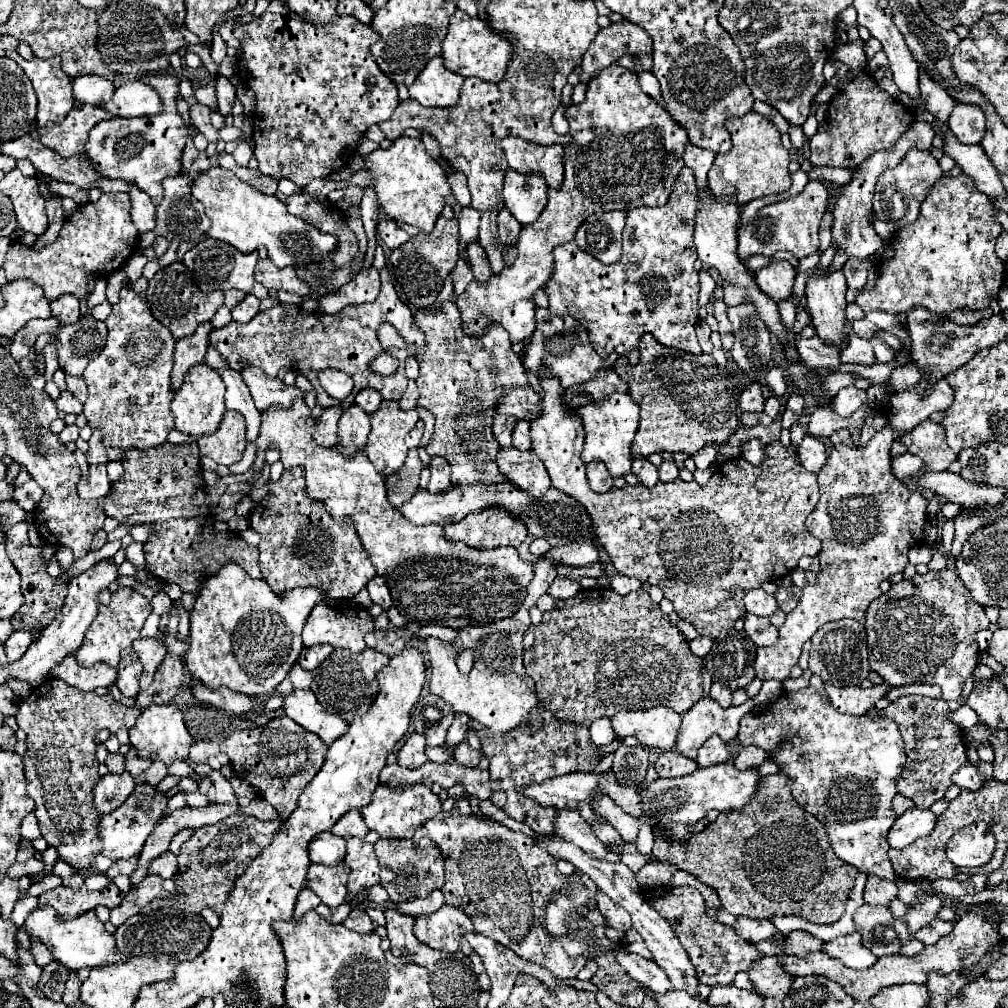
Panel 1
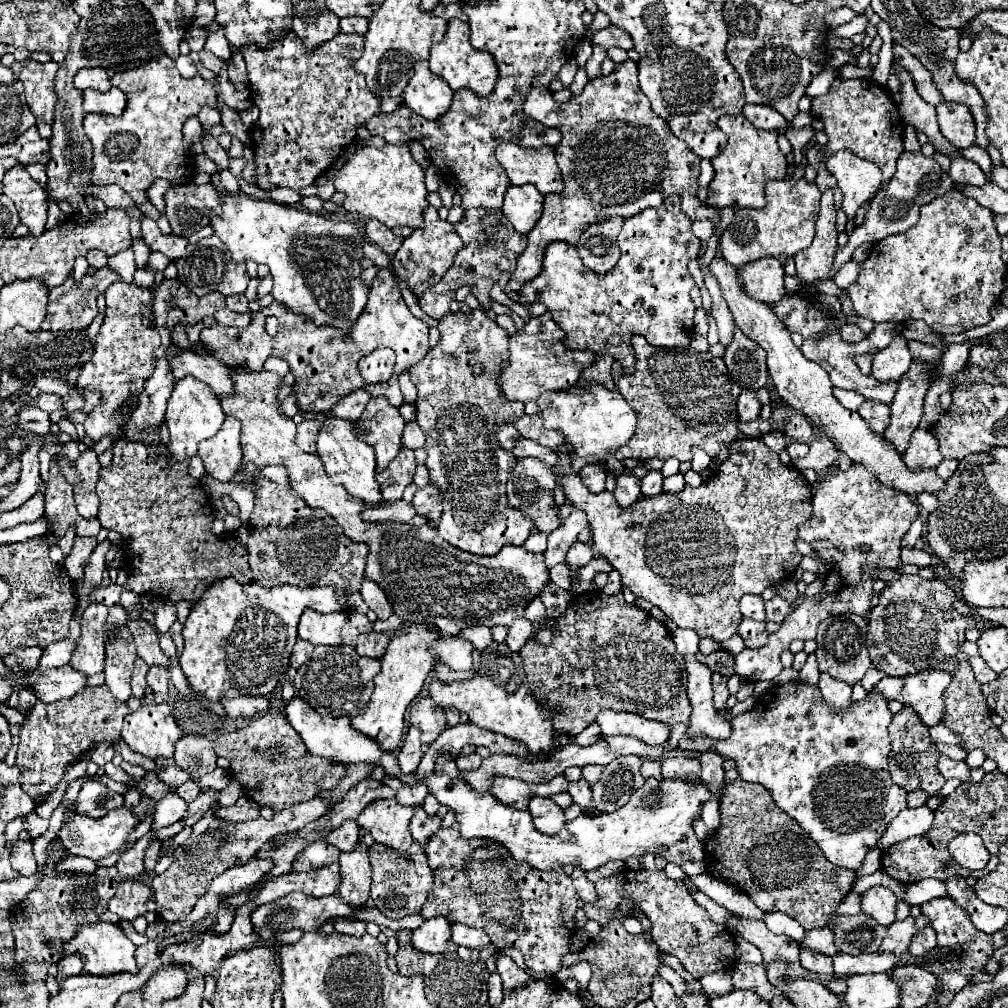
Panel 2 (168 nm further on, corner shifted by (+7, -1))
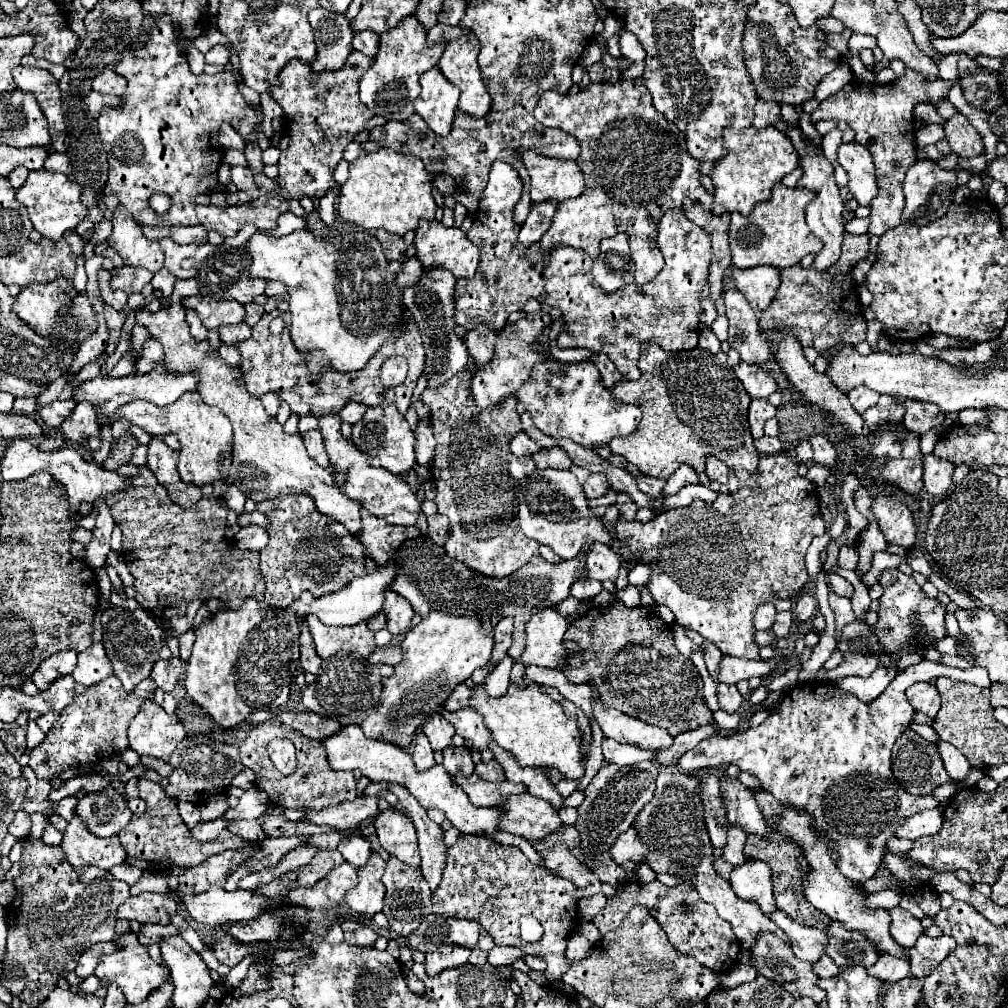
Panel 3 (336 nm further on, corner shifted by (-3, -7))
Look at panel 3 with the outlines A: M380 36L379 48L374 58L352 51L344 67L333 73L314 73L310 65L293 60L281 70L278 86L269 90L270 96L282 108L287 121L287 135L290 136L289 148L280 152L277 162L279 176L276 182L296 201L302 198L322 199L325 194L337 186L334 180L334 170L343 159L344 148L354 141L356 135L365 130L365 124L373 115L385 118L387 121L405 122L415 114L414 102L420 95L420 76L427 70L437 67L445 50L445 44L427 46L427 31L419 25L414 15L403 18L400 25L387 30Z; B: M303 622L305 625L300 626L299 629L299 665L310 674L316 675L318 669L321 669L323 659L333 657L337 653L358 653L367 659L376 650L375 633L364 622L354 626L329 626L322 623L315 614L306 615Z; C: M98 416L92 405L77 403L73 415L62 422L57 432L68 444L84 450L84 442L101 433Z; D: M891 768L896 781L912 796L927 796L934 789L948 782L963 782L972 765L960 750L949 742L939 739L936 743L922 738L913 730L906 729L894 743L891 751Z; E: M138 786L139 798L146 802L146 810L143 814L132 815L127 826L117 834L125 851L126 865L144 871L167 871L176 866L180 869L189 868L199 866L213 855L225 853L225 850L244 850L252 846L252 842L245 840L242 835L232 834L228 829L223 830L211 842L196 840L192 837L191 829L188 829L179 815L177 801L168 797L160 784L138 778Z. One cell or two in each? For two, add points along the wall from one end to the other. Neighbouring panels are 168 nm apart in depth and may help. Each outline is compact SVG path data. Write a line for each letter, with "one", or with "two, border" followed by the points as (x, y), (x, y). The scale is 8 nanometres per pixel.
A: two, border (374, 58), (358, 80), (359, 100), (372, 115)
B: two, border (304, 625), (310, 632), (315, 652), (322, 659)
C: one
D: two, border (935, 743), (945, 772), (951, 780)
E: one

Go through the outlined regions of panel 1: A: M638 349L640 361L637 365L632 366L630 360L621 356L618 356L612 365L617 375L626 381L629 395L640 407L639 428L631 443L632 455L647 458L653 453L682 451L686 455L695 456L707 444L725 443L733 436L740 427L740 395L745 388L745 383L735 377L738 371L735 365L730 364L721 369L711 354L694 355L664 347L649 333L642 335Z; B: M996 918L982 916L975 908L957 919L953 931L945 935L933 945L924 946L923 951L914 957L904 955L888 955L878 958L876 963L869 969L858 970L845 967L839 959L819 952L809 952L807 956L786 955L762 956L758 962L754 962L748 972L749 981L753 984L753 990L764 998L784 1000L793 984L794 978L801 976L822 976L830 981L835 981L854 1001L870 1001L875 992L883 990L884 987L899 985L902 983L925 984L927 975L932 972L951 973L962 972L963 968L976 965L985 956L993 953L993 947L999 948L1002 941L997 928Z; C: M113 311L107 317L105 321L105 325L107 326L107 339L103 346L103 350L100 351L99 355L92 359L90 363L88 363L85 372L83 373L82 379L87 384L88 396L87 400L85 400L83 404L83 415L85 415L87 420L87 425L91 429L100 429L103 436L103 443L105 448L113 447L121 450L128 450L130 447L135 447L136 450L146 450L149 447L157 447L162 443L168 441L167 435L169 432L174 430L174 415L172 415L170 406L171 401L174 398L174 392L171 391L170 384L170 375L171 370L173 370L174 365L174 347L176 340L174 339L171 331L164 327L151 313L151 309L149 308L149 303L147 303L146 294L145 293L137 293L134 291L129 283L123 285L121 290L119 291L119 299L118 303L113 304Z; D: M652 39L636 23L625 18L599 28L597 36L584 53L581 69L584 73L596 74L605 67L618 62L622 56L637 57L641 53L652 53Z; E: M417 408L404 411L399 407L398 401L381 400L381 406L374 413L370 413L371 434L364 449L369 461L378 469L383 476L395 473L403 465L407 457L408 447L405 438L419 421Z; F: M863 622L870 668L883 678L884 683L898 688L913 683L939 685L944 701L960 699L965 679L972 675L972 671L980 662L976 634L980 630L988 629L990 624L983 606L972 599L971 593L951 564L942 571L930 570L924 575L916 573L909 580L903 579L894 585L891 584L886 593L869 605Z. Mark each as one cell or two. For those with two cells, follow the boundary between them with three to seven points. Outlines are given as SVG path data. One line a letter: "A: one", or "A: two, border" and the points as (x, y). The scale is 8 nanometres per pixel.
A: one
B: two, border (776, 956), (778, 964), (793, 978)
C: one
D: one
E: one
F: one

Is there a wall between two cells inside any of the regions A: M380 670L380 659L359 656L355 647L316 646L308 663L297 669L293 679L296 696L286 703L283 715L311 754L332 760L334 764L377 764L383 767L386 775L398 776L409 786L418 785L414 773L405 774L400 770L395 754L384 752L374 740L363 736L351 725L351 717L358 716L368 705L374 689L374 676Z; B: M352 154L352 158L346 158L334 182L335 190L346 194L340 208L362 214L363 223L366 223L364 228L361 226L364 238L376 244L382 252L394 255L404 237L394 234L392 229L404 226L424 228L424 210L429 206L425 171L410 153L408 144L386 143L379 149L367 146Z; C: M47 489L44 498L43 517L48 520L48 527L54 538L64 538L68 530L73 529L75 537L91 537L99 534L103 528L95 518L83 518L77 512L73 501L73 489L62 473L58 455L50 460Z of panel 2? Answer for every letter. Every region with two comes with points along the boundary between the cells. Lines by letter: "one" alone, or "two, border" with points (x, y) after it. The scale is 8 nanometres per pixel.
A: two, border (296, 695), (322, 715), (350, 717)
B: two, border (364, 220), (375, 218), (391, 229)
C: one

